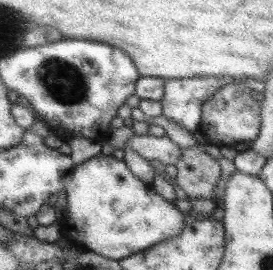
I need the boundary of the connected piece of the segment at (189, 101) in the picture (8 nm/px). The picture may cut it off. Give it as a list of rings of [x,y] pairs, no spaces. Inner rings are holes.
[[[215,76],[165,80],[160,100],[162,115],[193,133],[199,126],[203,103],[212,97],[211,93],[231,81],[234,80]]]

